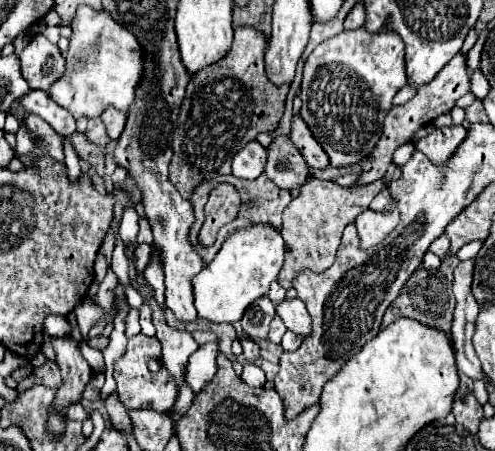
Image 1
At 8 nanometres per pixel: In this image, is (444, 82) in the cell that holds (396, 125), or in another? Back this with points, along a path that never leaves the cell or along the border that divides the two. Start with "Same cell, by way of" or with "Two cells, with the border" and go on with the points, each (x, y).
Same cell, by way of (420, 102)

